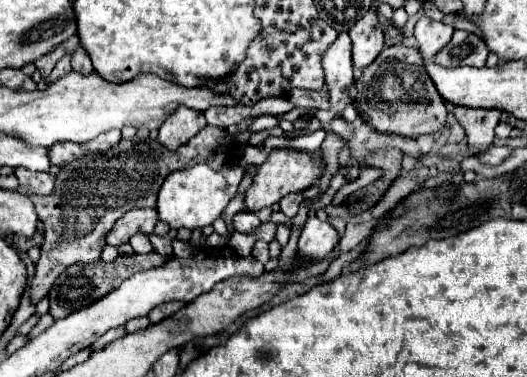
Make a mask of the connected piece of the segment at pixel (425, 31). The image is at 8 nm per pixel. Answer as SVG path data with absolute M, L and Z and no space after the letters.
M421 17L415 25L415 39L419 43L419 53L423 59L433 59L453 35L453 27L441 21L433 21L429 17Z

